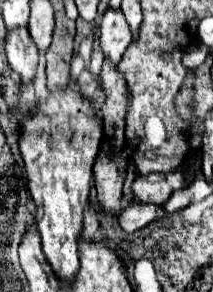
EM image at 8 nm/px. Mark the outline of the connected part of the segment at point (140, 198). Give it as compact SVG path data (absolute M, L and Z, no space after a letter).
M179 166L173 174L149 174L149 176L137 176L131 184L133 200L139 204L155 204L163 206L171 192L175 188L183 188L185 174L183 166Z

